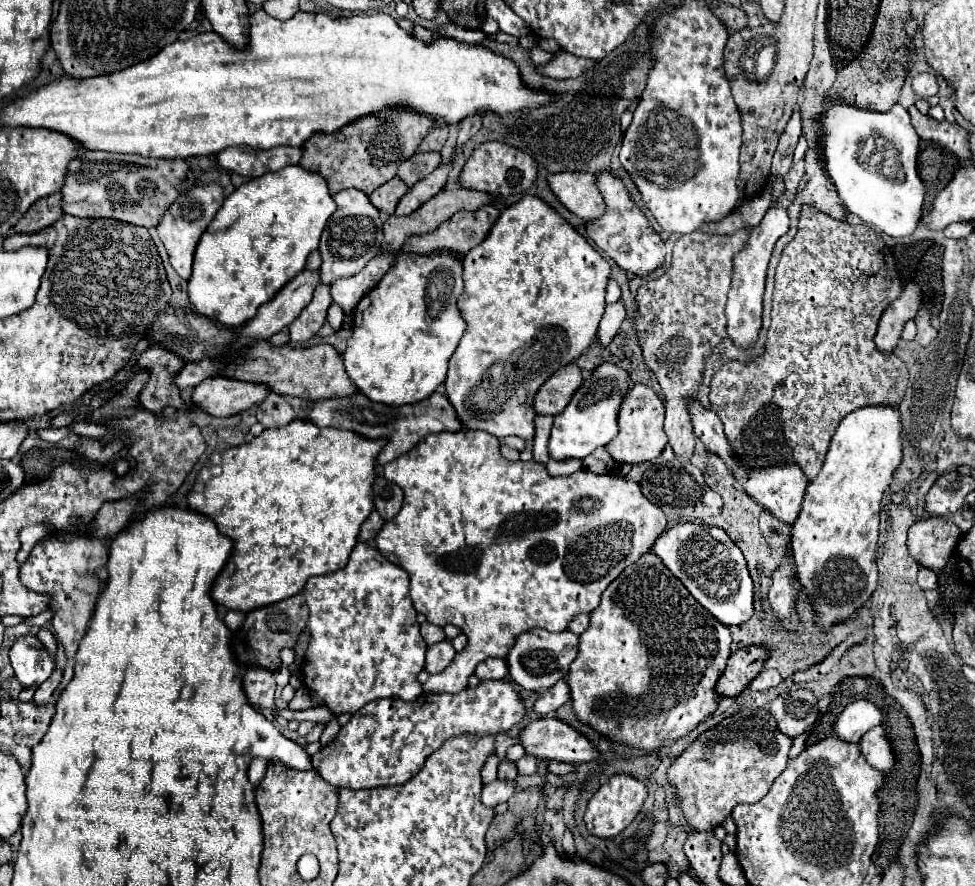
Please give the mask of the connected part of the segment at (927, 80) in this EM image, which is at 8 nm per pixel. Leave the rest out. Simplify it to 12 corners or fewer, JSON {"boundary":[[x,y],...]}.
{"boundary":[[921,73],[913,79],[917,95],[937,95],[937,77]]}

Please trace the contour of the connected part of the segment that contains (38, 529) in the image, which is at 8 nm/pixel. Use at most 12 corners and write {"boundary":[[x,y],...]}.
{"boundary":[[47,525],[21,531],[23,547],[17,559],[23,563],[37,541],[47,533]]}

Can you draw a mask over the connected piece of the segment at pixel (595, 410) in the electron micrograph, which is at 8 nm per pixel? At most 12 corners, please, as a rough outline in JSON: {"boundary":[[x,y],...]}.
{"boundary":[[601,363],[555,417],[549,457],[585,459],[617,433],[629,373]]}

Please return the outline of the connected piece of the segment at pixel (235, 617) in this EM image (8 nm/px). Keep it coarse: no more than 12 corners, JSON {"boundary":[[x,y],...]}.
{"boundary":[[230,610],[223,621],[236,632],[241,628],[246,614]]}

